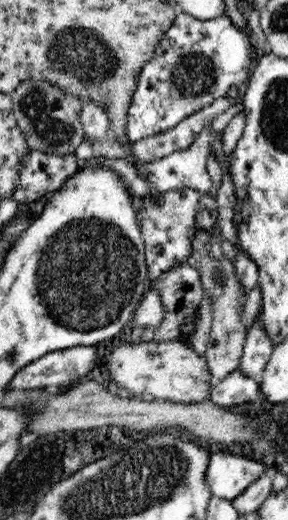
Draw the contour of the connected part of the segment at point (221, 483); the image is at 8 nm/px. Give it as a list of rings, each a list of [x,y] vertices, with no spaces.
[[[224,450],[211,454],[207,468],[205,481],[211,493],[229,501],[270,470],[263,462]]]

